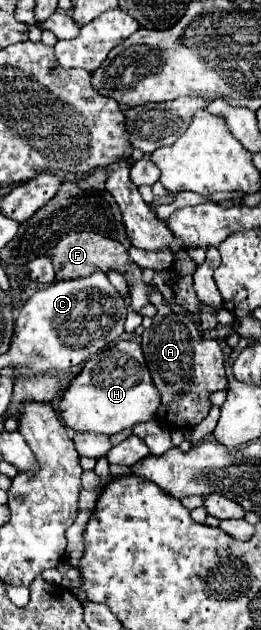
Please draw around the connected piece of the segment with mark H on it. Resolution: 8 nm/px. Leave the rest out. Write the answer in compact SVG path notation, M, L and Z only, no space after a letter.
M121 340L103 352L91 356L83 370L71 380L61 394L59 412L67 428L91 434L117 434L137 422L155 418L159 408L159 392L151 384L141 346L133 340Z

